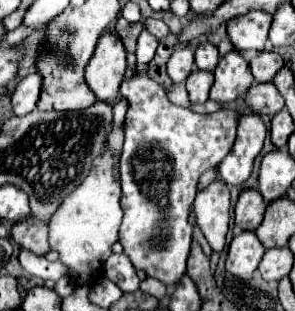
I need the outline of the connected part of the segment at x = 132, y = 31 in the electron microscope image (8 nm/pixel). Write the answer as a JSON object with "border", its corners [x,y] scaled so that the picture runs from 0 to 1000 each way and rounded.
{"border":[[[400,55],[386,100],[393,100],[393,113],[420,132],[427,158],[447,170],[447,164],[461,158],[461,125],[468,125],[468,113],[475,113],[475,100],[481,100],[481,80],[475,80],[475,74],[454,74],[454,80],[447,80],[447,74],[434,74],[427,61]]]}

